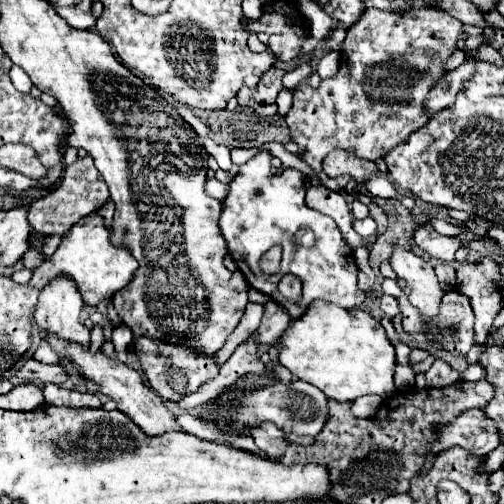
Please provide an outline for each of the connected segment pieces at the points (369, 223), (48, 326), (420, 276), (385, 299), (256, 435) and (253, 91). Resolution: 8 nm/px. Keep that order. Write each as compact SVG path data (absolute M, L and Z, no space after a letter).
M364 218L364 220L354 220L354 230L362 236L362 238L370 238L370 236L374 236L376 234L376 222L374 222L374 218Z
M66 274L56 276L54 280L50 280L40 290L34 318L36 318L38 326L40 326L40 336L42 338L48 338L48 340L60 338L60 340L76 340L80 344L90 344L90 330L84 328L84 324L78 320L80 310L84 306L82 294L78 294L78 292L80 292L78 290L78 284L72 278L68 278Z
M394 246L394 252L390 254L390 264L398 278L406 280L410 288L408 298L422 312L424 320L430 320L434 314L438 314L438 302L444 292L438 284L432 264L400 246Z
M382 296L380 298L380 308L384 310L384 314L388 314L390 318L394 318L400 310L398 310L398 300L394 296Z
M264 422L264 424L256 426L256 428L252 428L252 438L254 438L256 446L260 450L264 450L270 458L282 458L286 448L292 446L292 442L288 442L284 438L284 432L278 430L270 422Z
M272 66L266 74L262 74L260 82L254 88L242 88L236 94L238 104L254 109L259 116L273 116L277 113L276 96L280 94L280 90L284 90L282 86L284 74L286 72L282 68Z

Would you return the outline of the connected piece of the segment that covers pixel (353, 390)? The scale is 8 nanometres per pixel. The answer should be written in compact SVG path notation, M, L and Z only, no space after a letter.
M326 302L310 304L308 312L282 334L278 360L296 378L318 386L328 398L338 402L352 402L368 394L378 394L380 398L396 394L396 350L382 324L358 308L344 310Z

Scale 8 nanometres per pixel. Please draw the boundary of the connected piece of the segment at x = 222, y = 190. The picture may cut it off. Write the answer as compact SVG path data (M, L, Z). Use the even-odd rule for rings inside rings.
M208 178L206 180L206 193L210 194L212 198L216 198L216 200L224 200L226 196L228 196L228 186L224 184L224 182L220 182L220 180L216 180L216 178Z

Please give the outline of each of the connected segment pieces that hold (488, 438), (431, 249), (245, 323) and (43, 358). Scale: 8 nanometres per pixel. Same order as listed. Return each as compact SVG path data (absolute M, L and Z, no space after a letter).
M468 410L466 414L458 416L450 426L442 426L442 434L438 434L438 446L430 452L430 462L434 456L450 446L462 446L472 454L484 456L500 446L500 430L496 428L494 420L488 418L482 410Z
M430 224L416 230L414 242L422 252L426 252L430 258L440 262L454 262L454 252L460 248L458 238L442 236Z
M248 302L244 316L242 316L240 324L238 324L236 330L234 330L234 336L230 336L228 342L226 342L226 346L216 352L216 360L218 360L220 364L226 362L226 360L232 356L232 352L242 344L242 340L246 340L246 338L260 326L262 316L264 316L264 306L262 306L262 304Z
M40 340L38 348L34 352L34 358L40 360L40 362L46 362L46 364L56 364L58 362L58 354L52 350L52 346L46 340Z

